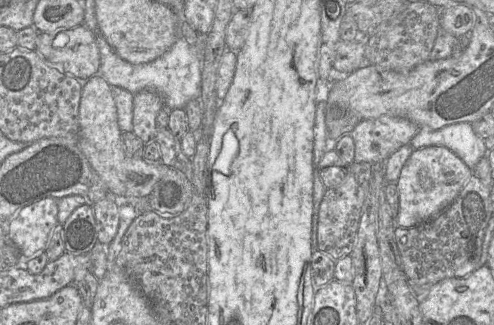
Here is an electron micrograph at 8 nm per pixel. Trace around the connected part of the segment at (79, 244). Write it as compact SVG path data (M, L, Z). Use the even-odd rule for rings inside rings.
M84 204L73 211L63 225L65 252L73 255L89 253L97 244L93 204Z

